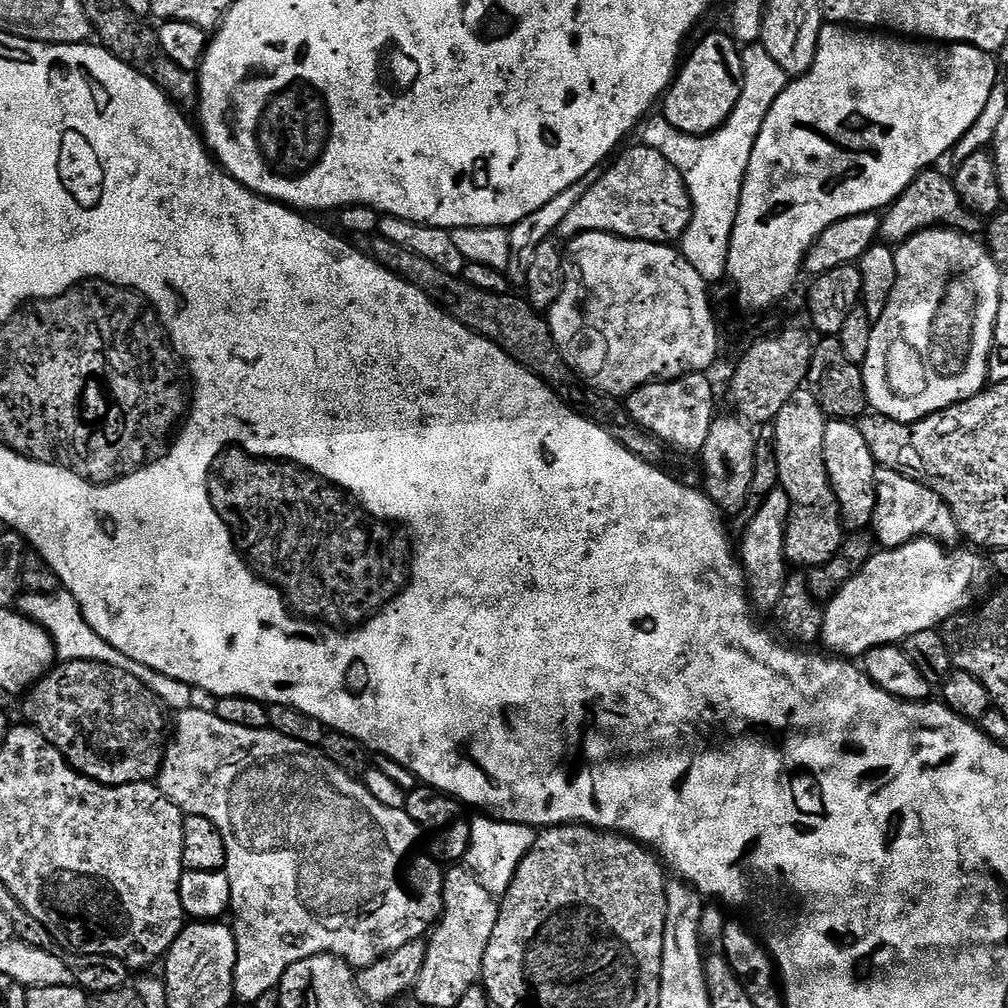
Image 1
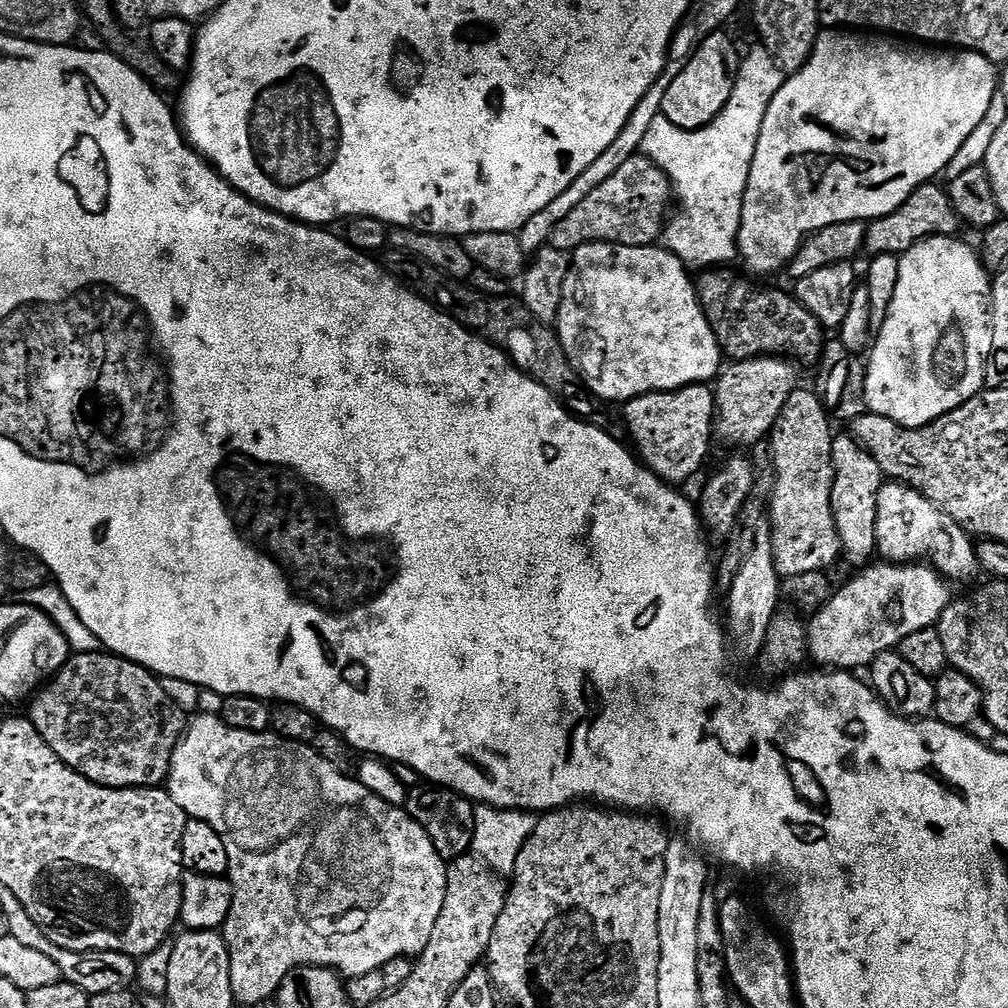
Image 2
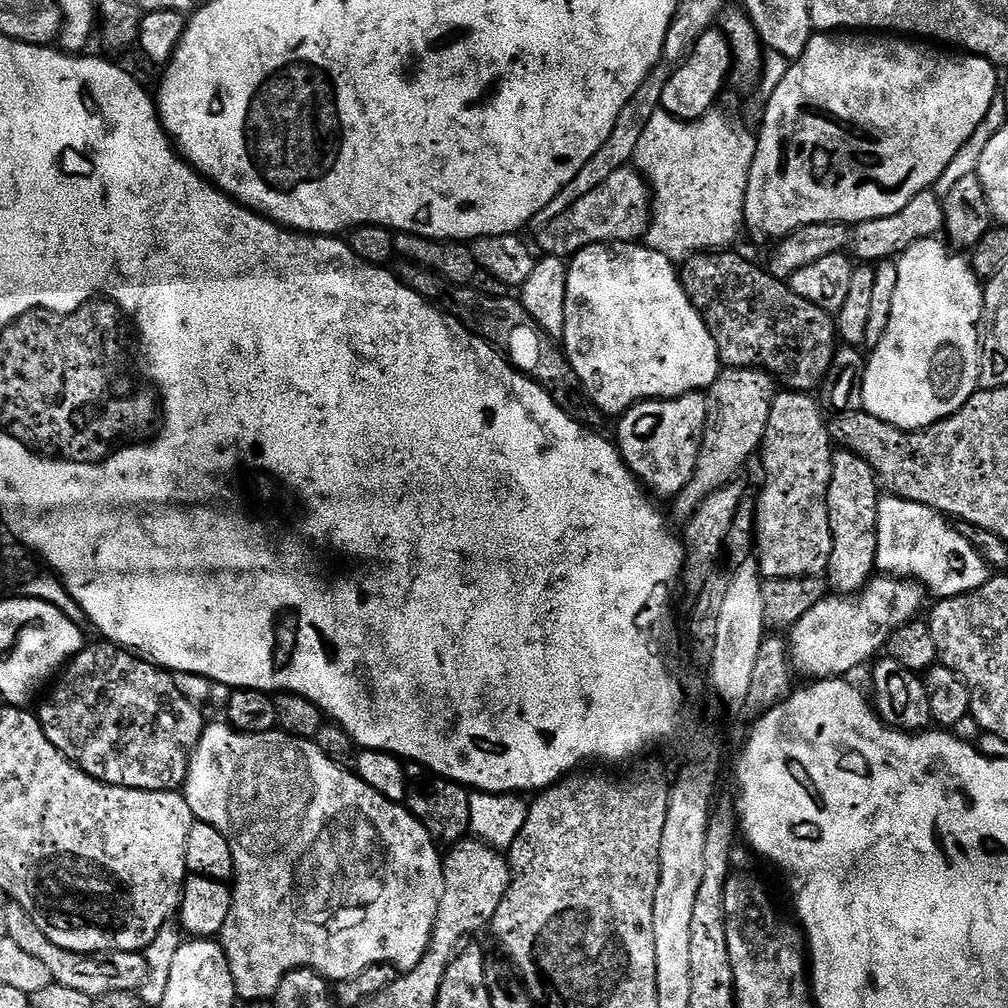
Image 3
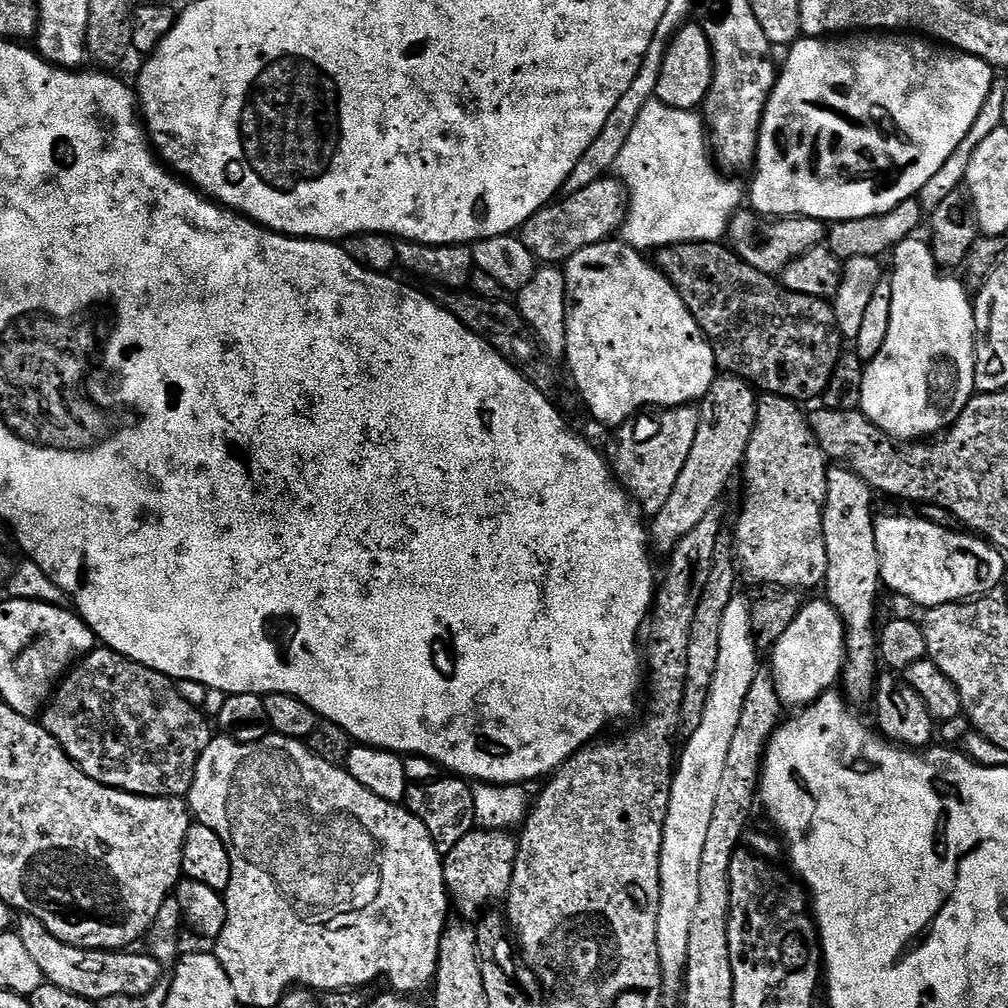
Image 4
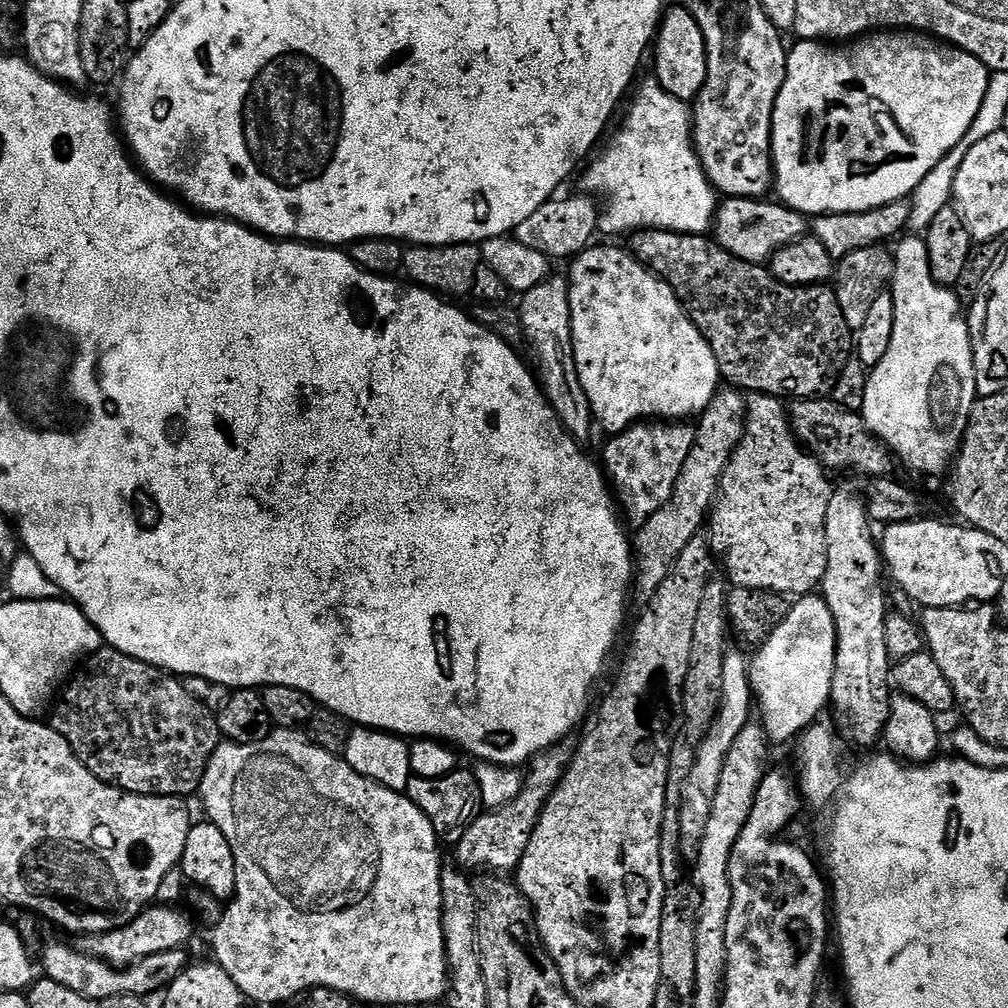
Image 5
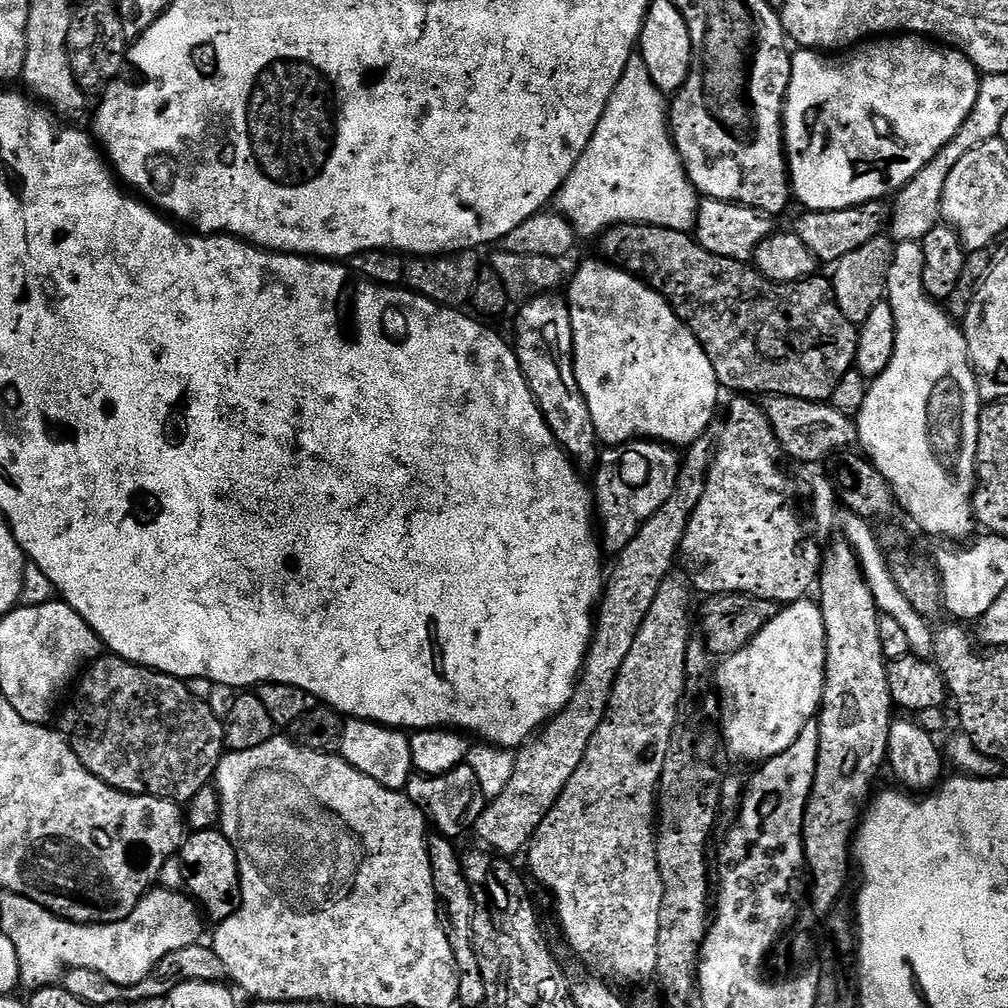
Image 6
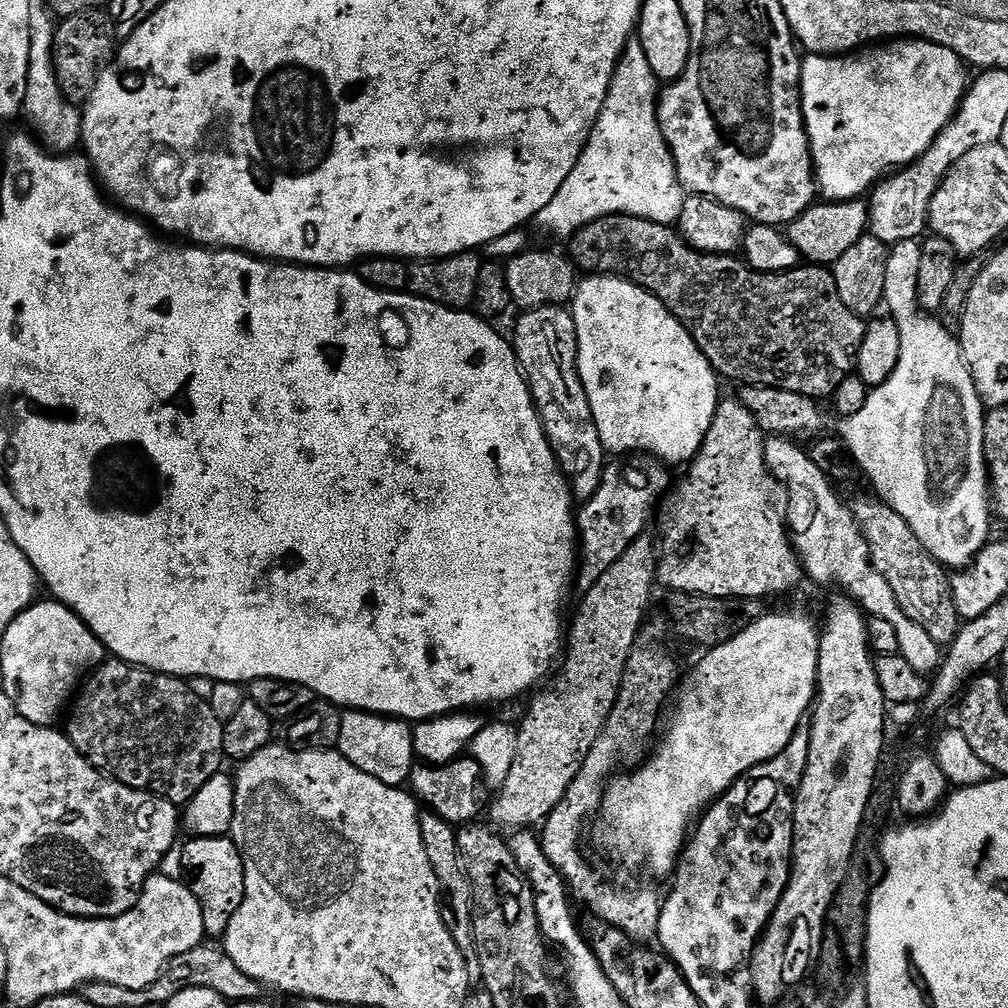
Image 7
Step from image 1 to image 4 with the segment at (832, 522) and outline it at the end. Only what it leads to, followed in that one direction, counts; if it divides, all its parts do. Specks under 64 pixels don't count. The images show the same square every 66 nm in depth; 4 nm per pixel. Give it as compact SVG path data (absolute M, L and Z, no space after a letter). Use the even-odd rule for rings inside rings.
M764 394L759 397L754 434L750 434L750 446L746 446L742 465L742 480L744 476L748 489L736 520L734 543L739 563L750 579L768 584L764 586L805 590L819 589L826 578L828 551L824 537L824 503L830 461L816 441L809 417L803 416L800 408L797 401L785 396Z

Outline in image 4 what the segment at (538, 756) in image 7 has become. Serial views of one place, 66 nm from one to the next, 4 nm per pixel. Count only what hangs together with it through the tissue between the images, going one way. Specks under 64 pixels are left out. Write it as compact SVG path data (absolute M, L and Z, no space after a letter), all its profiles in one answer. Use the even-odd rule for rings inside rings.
M727 374L717 375L710 390L699 401L700 421L698 435L694 437L694 446L686 457L686 466L666 498L666 506L650 520L650 544L657 553L670 554L721 503L724 491L732 479L737 479L744 463L746 446L750 446L750 434L754 434L756 415L758 414L758 392L747 381ZM498 828L473 830L443 857L444 884L448 887L451 899L460 903L466 915L483 913L487 904L495 900L503 901L507 897L508 887L512 885L518 843L517 837L512 835L511 831Z

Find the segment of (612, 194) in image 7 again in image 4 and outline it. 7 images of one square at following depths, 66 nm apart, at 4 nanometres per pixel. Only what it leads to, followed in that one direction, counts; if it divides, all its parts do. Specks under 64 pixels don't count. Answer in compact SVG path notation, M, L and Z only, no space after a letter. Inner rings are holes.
M655 98L646 102L642 114L638 114L638 122L634 122L634 130L630 130L630 138L626 138L622 154L618 154L614 172L620 183L627 188L630 197L628 219L624 221L618 236L623 243L637 250L659 250L675 244L723 241L728 235L728 221L733 214L741 211L743 204L740 203L746 200L745 189L743 192L734 181L727 180L732 178L722 174L714 163L710 151L710 133L703 115L696 110L687 112L666 106Z

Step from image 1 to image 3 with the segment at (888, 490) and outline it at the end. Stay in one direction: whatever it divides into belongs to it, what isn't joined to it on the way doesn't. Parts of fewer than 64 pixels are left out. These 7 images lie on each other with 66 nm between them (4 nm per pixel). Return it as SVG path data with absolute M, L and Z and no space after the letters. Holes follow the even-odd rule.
M891 494L881 495L878 502L878 542L876 543L876 566L885 576L894 576L919 582L936 598L961 596L967 592L978 590L990 578L988 564L962 534L950 523L943 512L935 512L930 506L922 506L918 502L903 500Z

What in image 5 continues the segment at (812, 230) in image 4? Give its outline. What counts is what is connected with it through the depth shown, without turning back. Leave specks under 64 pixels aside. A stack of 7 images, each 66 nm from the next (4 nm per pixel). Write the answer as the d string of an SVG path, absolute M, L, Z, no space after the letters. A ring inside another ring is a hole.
M733 196L725 199L717 207L714 221L714 239L722 250L734 254L751 264L767 265L772 255L786 246L804 239L810 232L810 220L807 215L785 204L773 202L768 198L751 196Z

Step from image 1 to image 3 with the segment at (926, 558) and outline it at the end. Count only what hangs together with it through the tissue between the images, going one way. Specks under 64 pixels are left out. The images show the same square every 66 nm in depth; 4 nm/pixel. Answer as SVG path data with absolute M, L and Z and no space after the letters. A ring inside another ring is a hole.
M883 574L869 580L859 594L829 594L790 630L793 669L808 676L804 678L809 681L847 677L851 668L867 665L877 655L875 652L887 645L894 630L921 615L923 595L919 583Z

